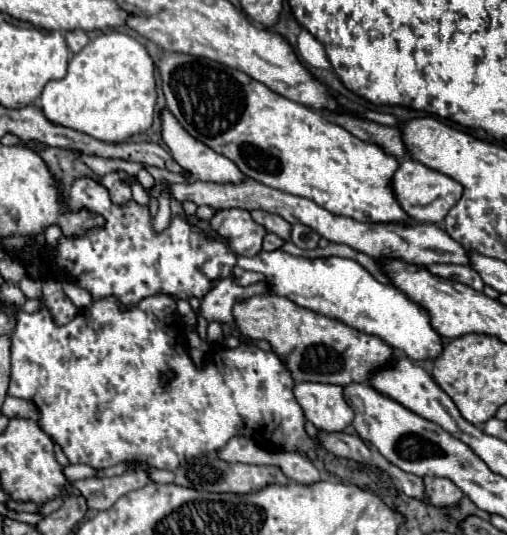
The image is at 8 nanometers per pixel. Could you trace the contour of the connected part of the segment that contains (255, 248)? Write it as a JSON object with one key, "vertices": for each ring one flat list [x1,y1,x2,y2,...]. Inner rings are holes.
{"vertices":[[217,210,209,220,209,230,227,240,231,252,239,256,259,254,267,236,267,230,251,218,249,210]]}

